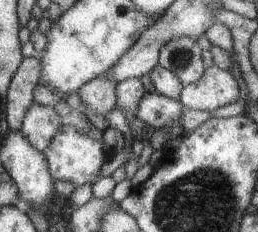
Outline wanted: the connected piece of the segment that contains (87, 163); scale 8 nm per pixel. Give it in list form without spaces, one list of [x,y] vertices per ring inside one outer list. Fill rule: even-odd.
[[[61,125],[59,132],[55,134],[55,138],[51,140],[51,144],[42,151],[48,162],[48,169],[54,181],[65,180],[71,182],[75,186],[83,186],[83,184],[95,184],[101,179],[101,166],[110,159],[105,154],[105,144],[101,142],[102,131],[91,125],[89,132],[77,132],[77,128],[73,126]]]

